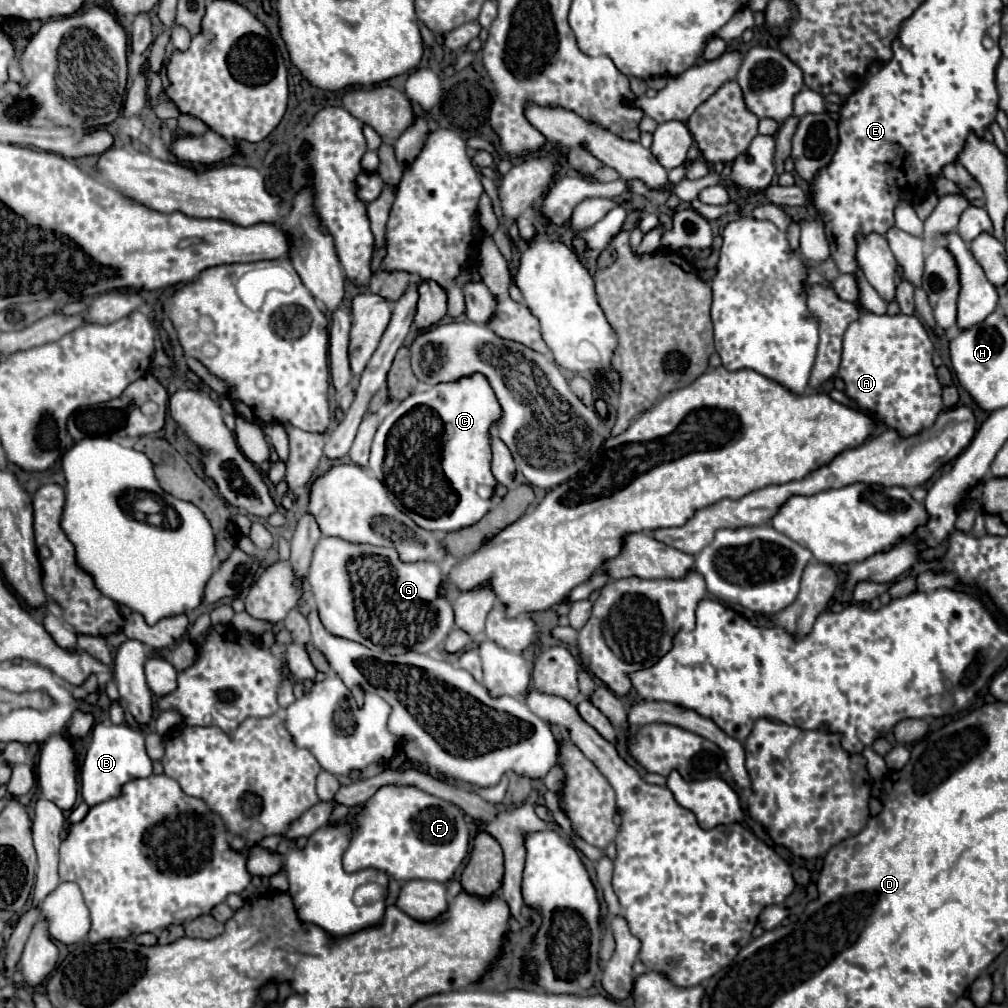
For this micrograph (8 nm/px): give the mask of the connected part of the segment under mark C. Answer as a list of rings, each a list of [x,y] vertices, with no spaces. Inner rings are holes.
[[[474,373],[454,383],[438,383],[424,393],[414,393],[408,399],[400,401],[394,411],[382,421],[374,437],[374,449],[370,457],[384,455],[382,471],[384,485],[396,497],[396,501],[404,507],[406,515],[414,519],[416,525],[430,531],[452,533],[464,527],[478,523],[490,509],[490,501],[478,495],[480,487],[490,485],[494,489],[496,479],[490,471],[492,459],[492,429],[500,421],[502,409],[500,403],[482,373]]]

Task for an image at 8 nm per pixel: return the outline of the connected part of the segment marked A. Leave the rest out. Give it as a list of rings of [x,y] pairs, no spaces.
[[[864,313],[860,319],[848,325],[844,333],[842,345],[842,363],[840,377],[844,379],[844,393],[852,403],[866,413],[872,413],[888,427],[894,427],[898,435],[918,435],[918,431],[926,431],[926,427],[934,425],[934,419],[944,411],[942,405],[942,385],[936,377],[936,367],[932,365],[934,345],[914,315],[874,315]]]

